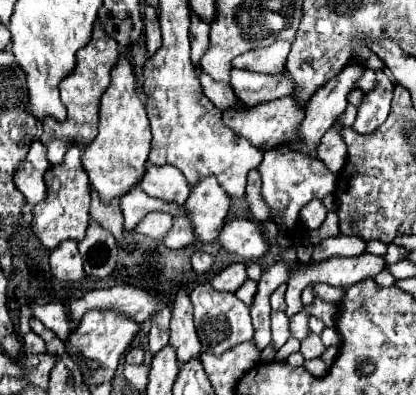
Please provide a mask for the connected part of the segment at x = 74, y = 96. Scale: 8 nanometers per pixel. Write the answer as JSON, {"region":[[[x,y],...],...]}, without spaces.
{"region":[[[95,23],[93,39],[77,51],[77,65],[75,71],[61,81],[61,101],[67,107],[67,119],[63,123],[57,123],[55,119],[45,119],[41,123],[41,133],[39,141],[47,147],[47,159],[53,165],[59,165],[63,161],[63,155],[67,153],[69,145],[79,145],[87,147],[91,139],[97,135],[97,125],[99,125],[99,97],[103,97],[103,91],[111,83],[111,69],[115,67],[119,59],[119,45],[113,37],[109,37],[99,23]]]}

